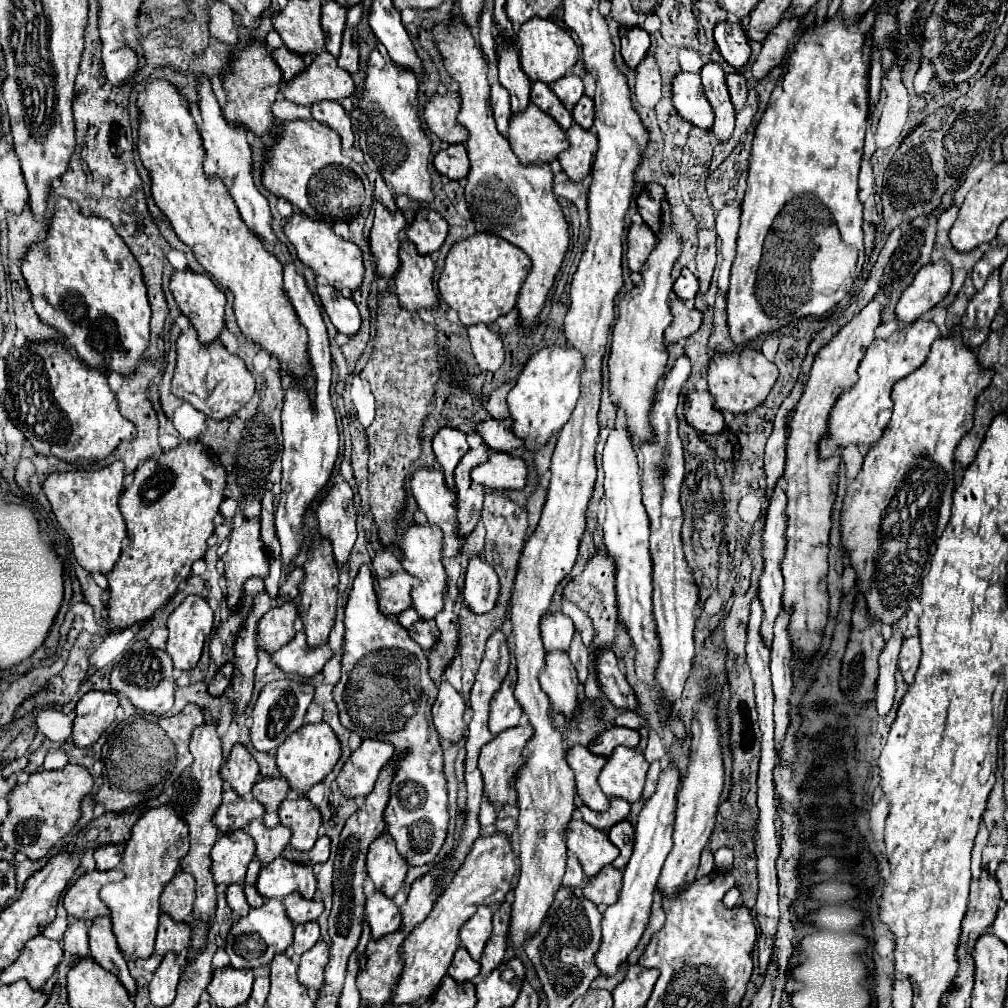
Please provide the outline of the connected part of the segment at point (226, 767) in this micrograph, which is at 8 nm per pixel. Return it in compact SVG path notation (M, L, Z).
M235 744L227 762L221 768L221 778L229 782L239 796L245 796L251 792L257 776L259 776L257 762L251 758L245 746Z

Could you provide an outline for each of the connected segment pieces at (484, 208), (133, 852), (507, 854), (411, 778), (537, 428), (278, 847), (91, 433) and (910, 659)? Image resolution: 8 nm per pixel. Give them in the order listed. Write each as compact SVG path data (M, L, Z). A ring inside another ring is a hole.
M449 24L449 26L435 26L433 28L435 34L435 42L439 52L445 58L445 68L447 72L461 84L459 94L461 94L461 112L459 112L459 122L469 130L469 140L465 142L467 152L469 152L469 162L471 162L471 170L463 182L465 186L465 200L469 204L471 210L471 218L477 224L477 232L491 232L495 236L501 236L505 240L509 240L511 244L519 246L533 262L529 276L525 278L525 284L521 288L519 300L517 300L517 310L519 310L519 320L521 326L527 332L533 332L539 326L539 314L545 306L545 300L555 284L555 276L559 274L561 262L565 258L567 246L569 246L569 222L557 202L557 198L553 196L553 172L549 168L549 164L521 164L517 160L517 156L511 150L509 140L497 132L497 124L493 120L493 112L489 108L489 82L487 82L487 62L481 54L481 48L477 46L471 30L465 24Z
M169 804L147 810L131 828L131 838L125 844L121 860L125 878L113 886L101 888L101 900L111 910L113 932L125 958L151 956L159 920L159 896L163 888L171 882L171 878L177 874L179 858L183 858L187 850L189 826L185 824L185 820L181 820L181 816L177 816L177 812L173 812L173 806Z
M495 832L487 838L477 838L469 856L455 872L451 884L437 898L431 914L423 924L419 924L401 946L405 966L399 976L393 1004L417 1004L421 998L429 998L437 988L447 968L459 948L459 930L475 914L479 906L491 906L505 902L507 892L513 890L511 882L517 874L517 854L513 850L511 838L503 832Z
M367 564L359 568L345 606L343 668L341 680L333 688L333 700L341 724L349 732L359 734L363 740L383 740L395 746L399 768L395 768L391 798L385 808L387 832L407 864L421 866L433 862L445 842L449 822L443 748L439 738L443 742L457 742L465 734L465 700L449 682L441 682L437 694L423 648L411 640L399 622L389 620L379 612L375 578Z
M549 344L529 358L517 378L515 388L507 396L507 404L513 418L513 430L519 438L525 440L525 448L537 450L549 440L553 432L559 432L569 420L579 398L581 374L585 370L583 366L583 356L575 348L559 344Z
M253 820L249 824L247 834L255 840L257 844L257 860L267 866L271 864L287 846L289 846L289 838L291 838L291 830L285 826L275 826L275 828L267 828L261 820Z
M61 342L49 344L35 344L31 348L13 350L9 360L7 372L7 396L5 406L13 420L13 424L27 436L37 452L43 456L57 456L69 464L83 464L103 460L121 442L131 442L137 436L137 428L133 422L125 420L117 408L115 394L107 384L107 376L95 368L87 368L79 358L73 358L69 352L63 350Z
M905 638L901 652L899 652L899 670L903 674L903 680L907 684L913 684L913 676L917 672L919 666L919 658L921 658L921 646L919 646L919 638Z

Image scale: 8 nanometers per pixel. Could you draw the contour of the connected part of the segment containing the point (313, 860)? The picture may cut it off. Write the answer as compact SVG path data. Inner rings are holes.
M321 836L315 846L307 852L299 852L299 850L291 850L289 854L285 854L289 860L293 862L305 862L305 864L317 864L317 862L327 862L329 858L329 846L331 846L331 840L329 836Z

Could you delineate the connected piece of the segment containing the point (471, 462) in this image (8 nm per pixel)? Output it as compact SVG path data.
M481 444L475 450L469 450L463 460L459 462L459 466L455 468L455 490L459 496L459 534L467 536L479 516L481 516L481 506L483 506L483 498L485 498L485 486L483 484L473 484L471 480L471 470L477 464L483 464L489 456L493 454L491 448L485 448L485 444Z

